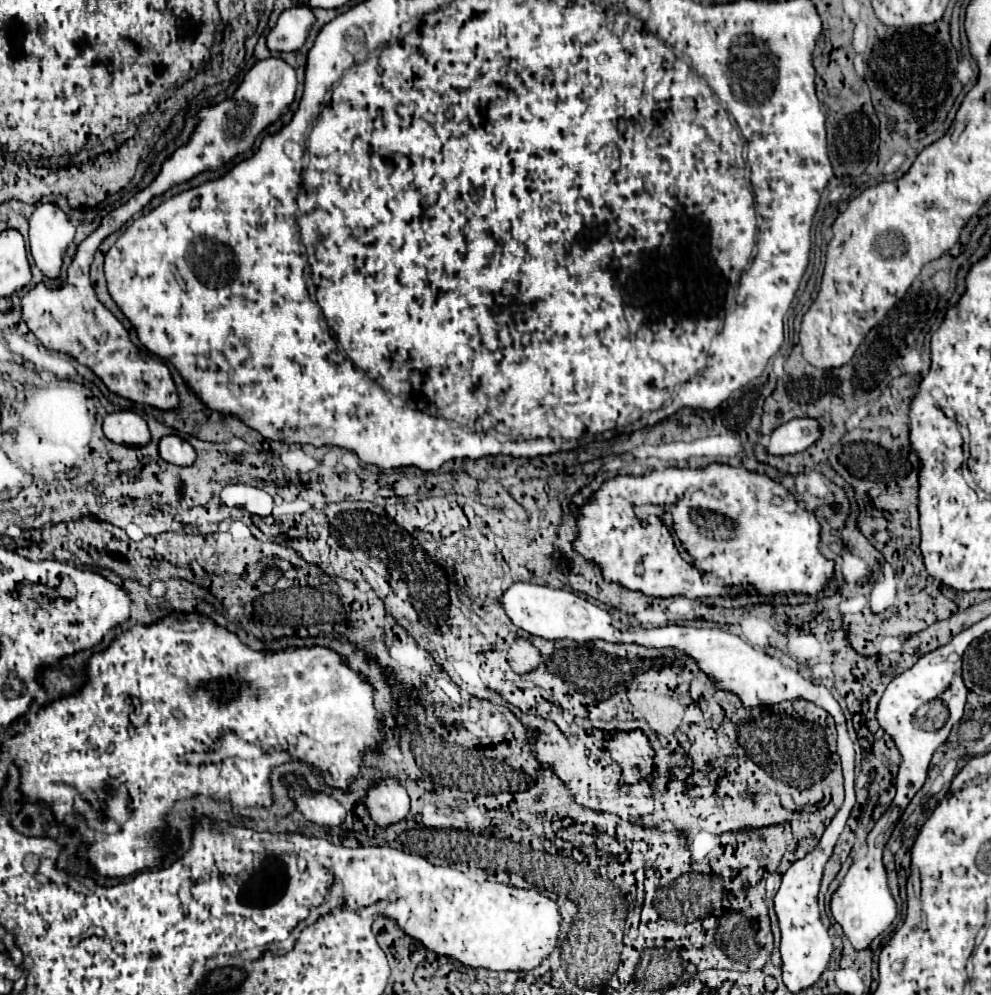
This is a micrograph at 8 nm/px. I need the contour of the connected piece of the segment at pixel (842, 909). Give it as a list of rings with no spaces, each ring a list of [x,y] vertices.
[[[844,878],[830,898],[830,910],[856,950],[868,948],[896,918],[896,902],[890,894],[888,878]]]

